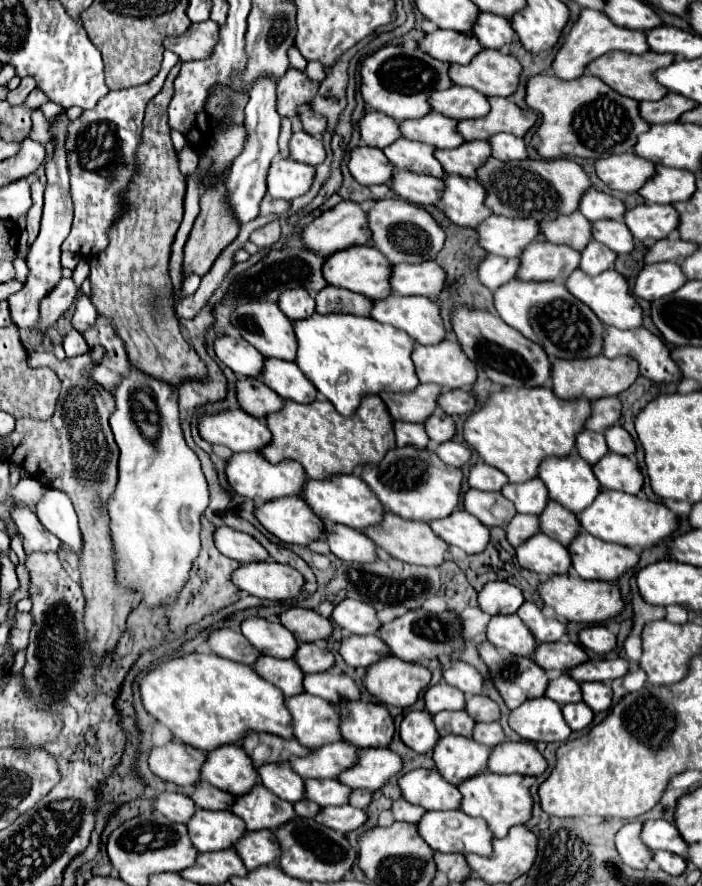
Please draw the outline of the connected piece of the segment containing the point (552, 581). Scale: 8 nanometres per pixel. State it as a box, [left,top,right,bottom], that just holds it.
[539,574,623,624]

